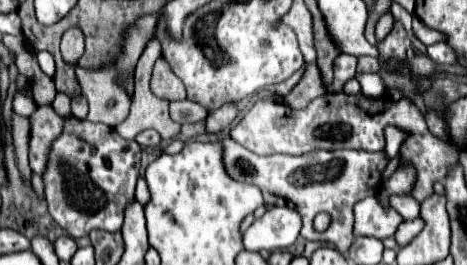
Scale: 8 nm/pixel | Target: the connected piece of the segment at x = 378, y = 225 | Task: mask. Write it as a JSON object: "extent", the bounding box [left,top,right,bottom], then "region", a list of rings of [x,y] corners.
{"extent":[354,197,402,237],"region":[[[366,197],[354,205],[354,235],[356,237],[392,237],[402,217],[394,209],[384,209],[376,197]]]}

